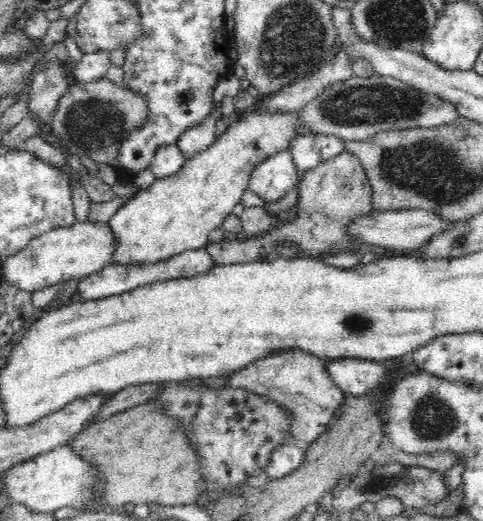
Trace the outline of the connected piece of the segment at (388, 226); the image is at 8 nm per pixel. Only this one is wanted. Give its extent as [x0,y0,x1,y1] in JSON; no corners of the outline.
[346,209,448,251]

